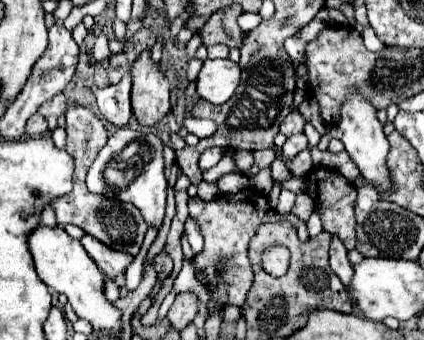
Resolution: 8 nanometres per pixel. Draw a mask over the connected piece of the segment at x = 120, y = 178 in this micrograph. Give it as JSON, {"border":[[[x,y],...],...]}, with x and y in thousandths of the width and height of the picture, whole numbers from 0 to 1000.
{"border":[[[276,376],[248,435],[233,447],[224,476],[215,482],[205,506],[205,553],[219,571],[281,588],[281,594],[309,594],[328,612],[342,653],[375,676],[389,647],[389,553],[394,529],[384,512],[384,418],[361,394],[333,394],[309,376]]]}

